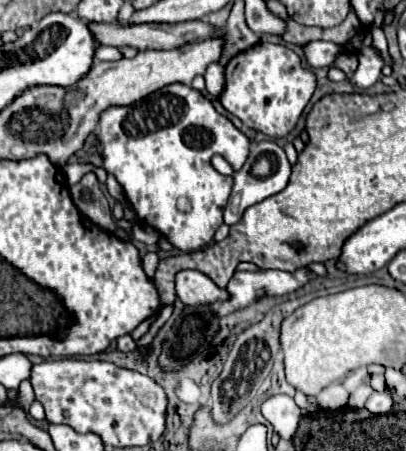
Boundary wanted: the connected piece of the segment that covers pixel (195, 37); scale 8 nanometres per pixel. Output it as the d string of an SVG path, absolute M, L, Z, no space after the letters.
M183 21L183 23L137 23L137 25L123 25L115 23L87 23L93 39L99 45L113 45L113 47L135 47L135 49L175 49L179 45L201 41L211 37L211 27L203 21Z

